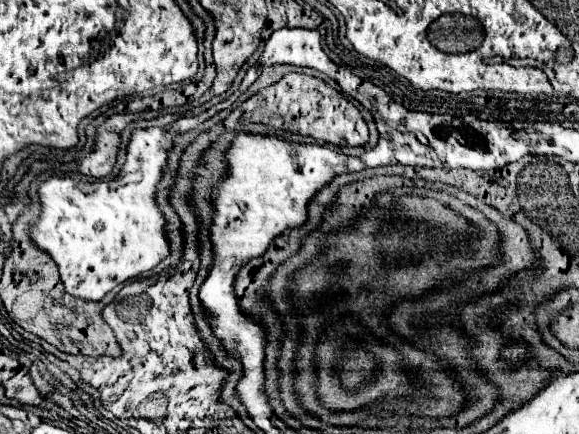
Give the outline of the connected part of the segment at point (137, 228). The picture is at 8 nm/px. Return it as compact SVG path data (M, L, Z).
M230 95L198 117L184 117L168 127L134 129L132 141L128 143L126 165L116 179L76 183L72 179L52 177L40 185L42 215L32 227L30 237L40 249L46 249L46 253L54 257L60 279L72 297L100 301L114 287L142 275L142 271L154 269L160 261L170 257L166 219L154 199L158 183L164 177L168 149L172 149L172 141L178 133L198 127L216 113L230 109L236 101L238 99Z

